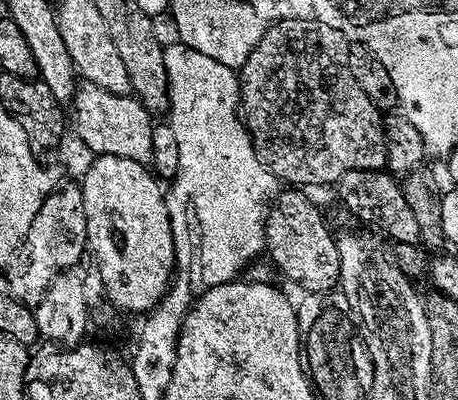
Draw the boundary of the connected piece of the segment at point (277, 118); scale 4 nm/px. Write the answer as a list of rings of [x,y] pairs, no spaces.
[[[297,17],[296,19],[284,19],[275,21],[265,31],[256,43],[252,55],[242,64],[238,73],[238,95],[240,98],[240,116],[246,122],[246,130],[254,144],[256,155],[262,166],[266,168],[275,179],[290,187],[307,187],[306,185],[330,185],[333,186],[342,175],[348,171],[357,169],[382,169],[386,164],[386,127],[383,114],[374,106],[374,101],[360,91],[360,83],[352,79],[352,71],[348,67],[348,55],[350,54],[351,42],[336,27],[328,27],[320,21],[308,17]]]

